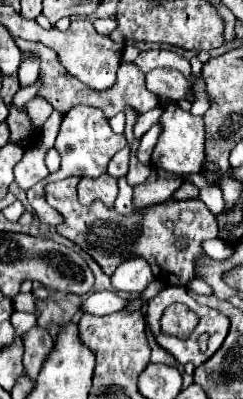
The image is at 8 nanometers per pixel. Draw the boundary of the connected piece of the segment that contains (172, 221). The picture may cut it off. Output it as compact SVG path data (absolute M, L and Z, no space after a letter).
M78 177L50 183L46 187L46 201L64 217L64 221L56 227L56 231L74 241L82 251L86 251L110 277L112 271L130 257L144 257L156 279L168 285L186 287L192 279L196 279L194 265L204 254L201 247L206 239L221 239L216 216L200 199L190 201L174 201L168 199L164 203L156 203L144 209L132 209L128 215L118 213L116 209L106 207L102 201L94 201L92 205L82 205L78 201Z

